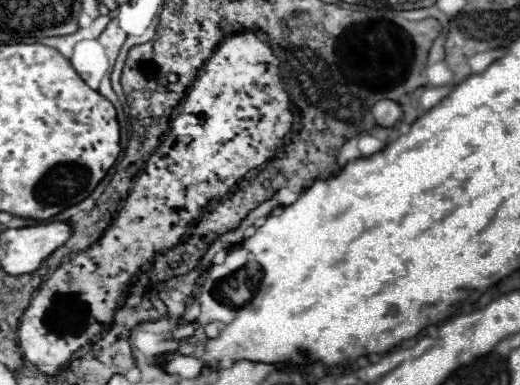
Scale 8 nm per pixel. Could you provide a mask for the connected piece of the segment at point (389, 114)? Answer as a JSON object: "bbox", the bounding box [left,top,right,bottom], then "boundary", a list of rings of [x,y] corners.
{"bbox":[371,99,403,127],"boundary":[[[391,99],[377,101],[371,111],[373,111],[373,117],[375,117],[377,125],[383,125],[383,127],[393,127],[403,117],[401,105],[391,101]]]}

